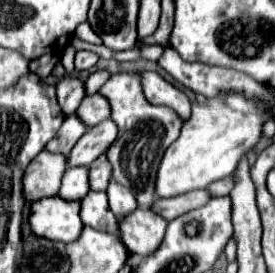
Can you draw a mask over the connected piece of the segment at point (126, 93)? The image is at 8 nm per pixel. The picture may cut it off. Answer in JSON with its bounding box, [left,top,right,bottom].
[99,71,183,209]

